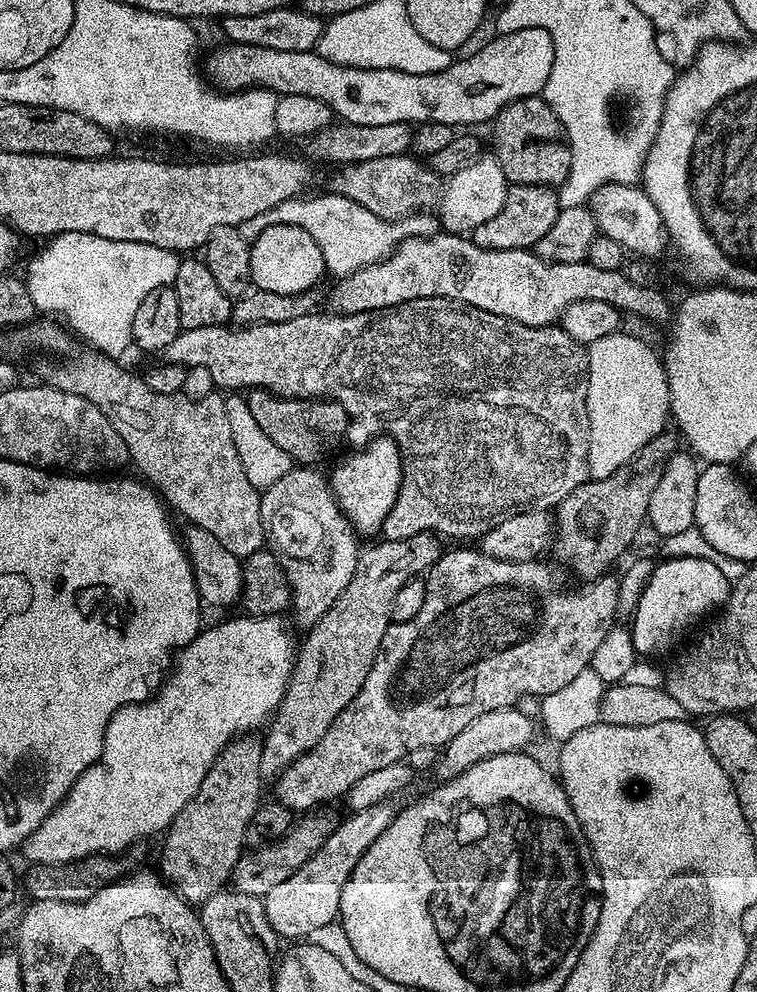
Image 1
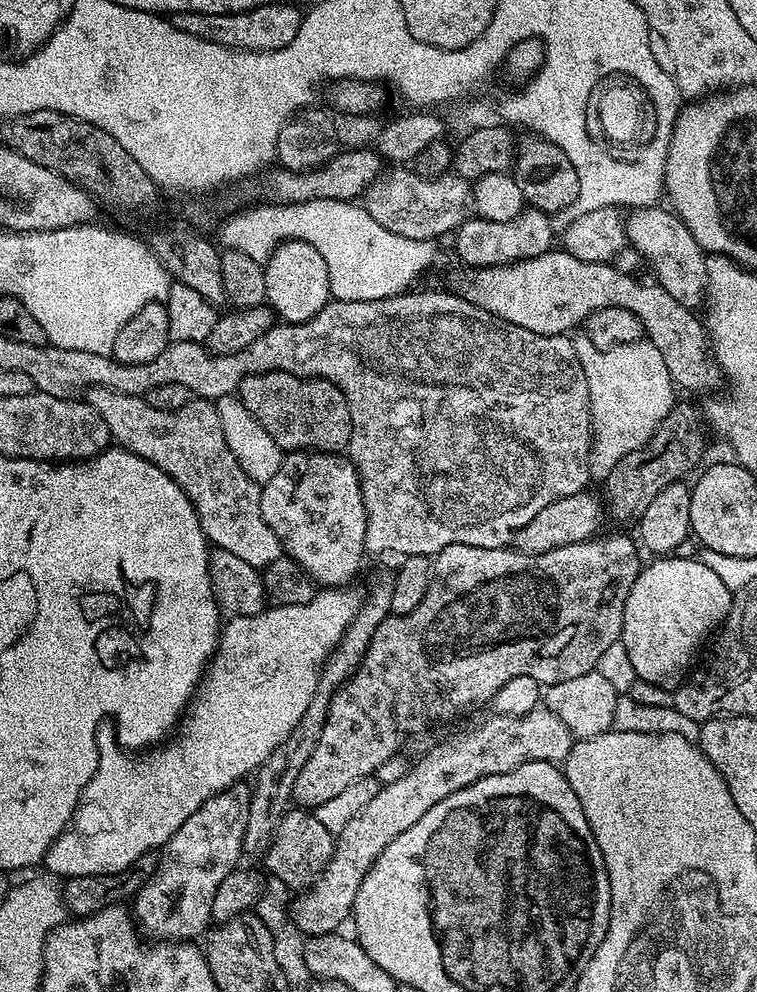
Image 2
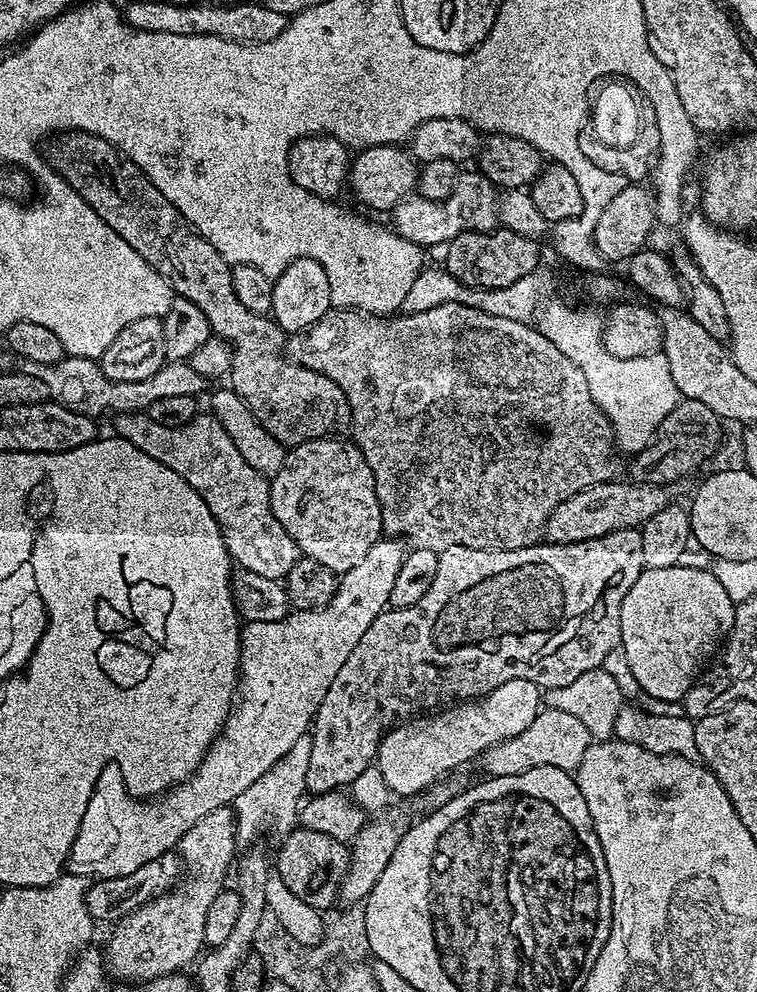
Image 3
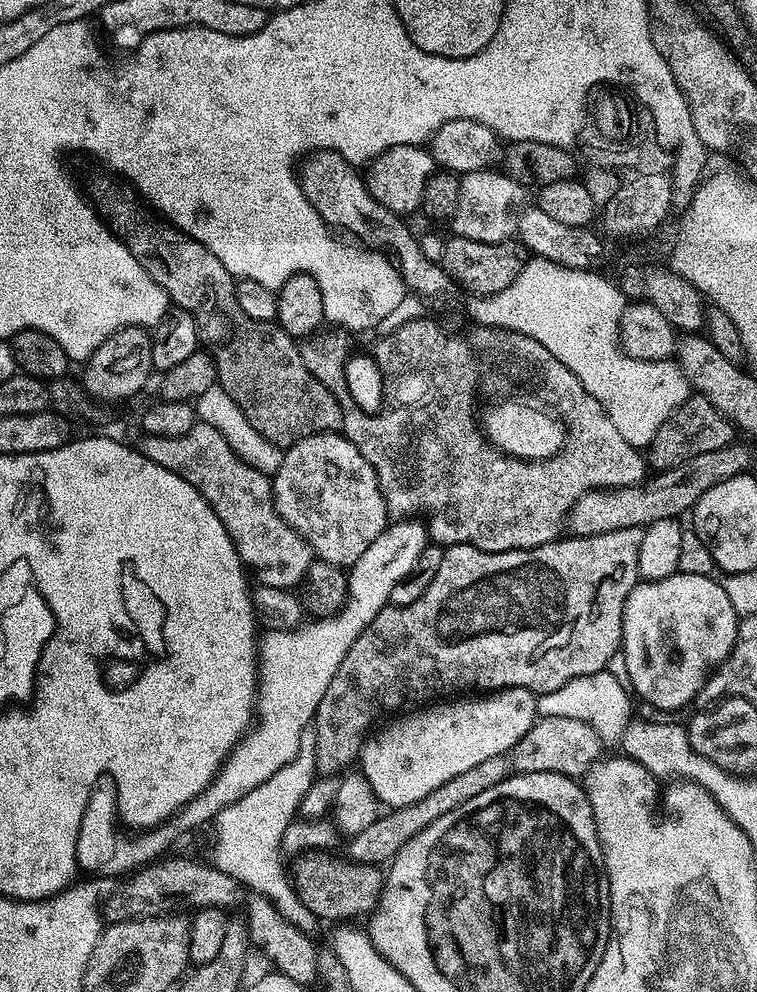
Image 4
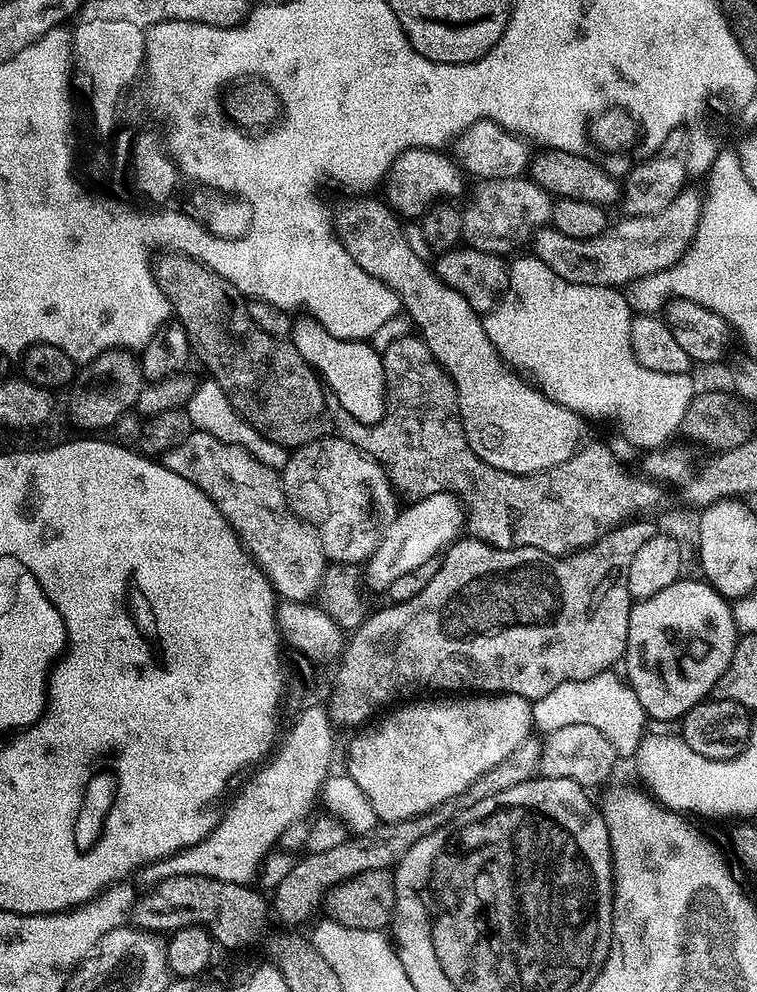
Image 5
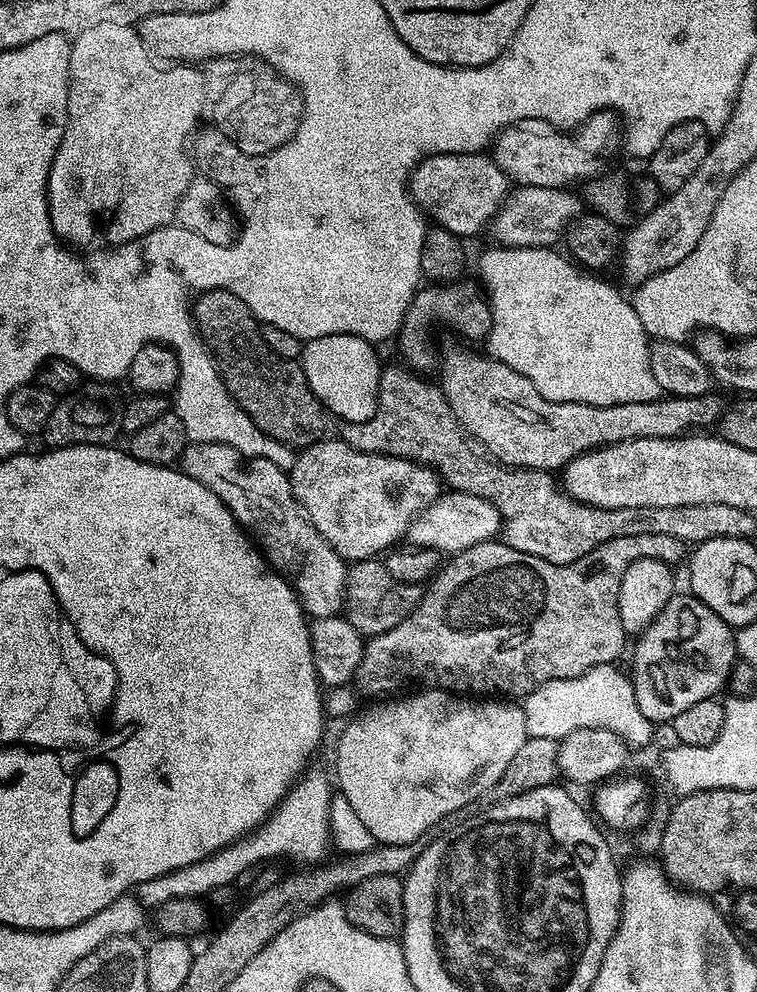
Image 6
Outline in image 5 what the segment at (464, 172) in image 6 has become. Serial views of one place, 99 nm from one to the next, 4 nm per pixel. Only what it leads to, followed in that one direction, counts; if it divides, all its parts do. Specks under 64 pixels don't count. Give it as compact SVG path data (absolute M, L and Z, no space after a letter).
M435 147L411 148L400 152L398 158L392 161L390 170L382 185L385 192L386 203L393 212L401 217L413 216L419 218L429 208L439 205L441 202L452 202L455 196L464 192L465 173L459 163L451 155L443 156L443 151Z

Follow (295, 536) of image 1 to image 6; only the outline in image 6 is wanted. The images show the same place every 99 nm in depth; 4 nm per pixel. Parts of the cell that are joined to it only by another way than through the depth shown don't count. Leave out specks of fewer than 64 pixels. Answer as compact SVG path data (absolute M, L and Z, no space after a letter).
M325 438L303 449L292 464L290 479L300 509L345 562L387 553L442 492L440 477L425 464L363 452L339 438Z

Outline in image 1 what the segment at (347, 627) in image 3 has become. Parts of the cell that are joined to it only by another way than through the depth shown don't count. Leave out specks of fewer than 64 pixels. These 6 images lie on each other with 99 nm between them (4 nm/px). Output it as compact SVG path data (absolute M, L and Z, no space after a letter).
M239 614L233 620L224 620L221 624L216 624L213 628L205 627L194 639L192 639L186 647L181 648L178 655L175 657L174 663L171 665L170 671L167 673L166 679L161 683L160 687L156 689L154 695L145 700L142 704L125 704L124 707L119 708L117 712L109 718L108 724L104 727L102 733L102 743L100 746L100 757L95 760L94 763L84 771L78 778L78 782L74 782L74 786L66 794L66 798L61 802L56 809L49 814L49 816L44 819L42 826L38 826L38 830L34 830L30 833L28 837L25 838L22 845L22 853L29 861L27 862L32 866L39 866L42 864L69 864L75 860L81 860L87 856L110 856L113 854L123 854L125 850L129 848L131 844L139 844L141 842L147 841L147 836L152 836L157 832L157 834L163 833L169 826L174 822L174 818L178 818L180 811L186 806L186 802L190 802L190 798L194 798L194 794L198 794L198 786L202 786L202 778L206 778L206 774L210 770L210 766L214 766L214 762L218 757L220 757L220 751L226 747L227 744L231 744L233 740L237 739L241 734L247 733L249 730L256 730L252 728L263 729L265 725L271 721L275 711L279 708L282 698L286 694L288 689L288 679L292 677L292 665L296 659L296 654L298 651L297 645L294 643L292 645L292 636L288 633L288 628L283 624L283 619L280 616L249 616L247 614Z

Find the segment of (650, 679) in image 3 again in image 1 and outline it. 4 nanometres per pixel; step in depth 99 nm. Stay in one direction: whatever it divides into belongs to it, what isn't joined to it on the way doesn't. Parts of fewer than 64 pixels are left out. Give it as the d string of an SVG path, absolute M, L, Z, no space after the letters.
M674 557L672 559L661 559L661 564L657 563L653 567L649 580L642 590L641 597L634 611L631 613L632 624L630 631L633 638L633 646L637 657L652 658L648 656L660 656L663 652L668 652L684 636L684 631L691 624L696 624L703 618L707 612L715 613L723 609L728 603L728 594L730 591L730 582L722 571L718 570L714 562L707 561L706 558Z

